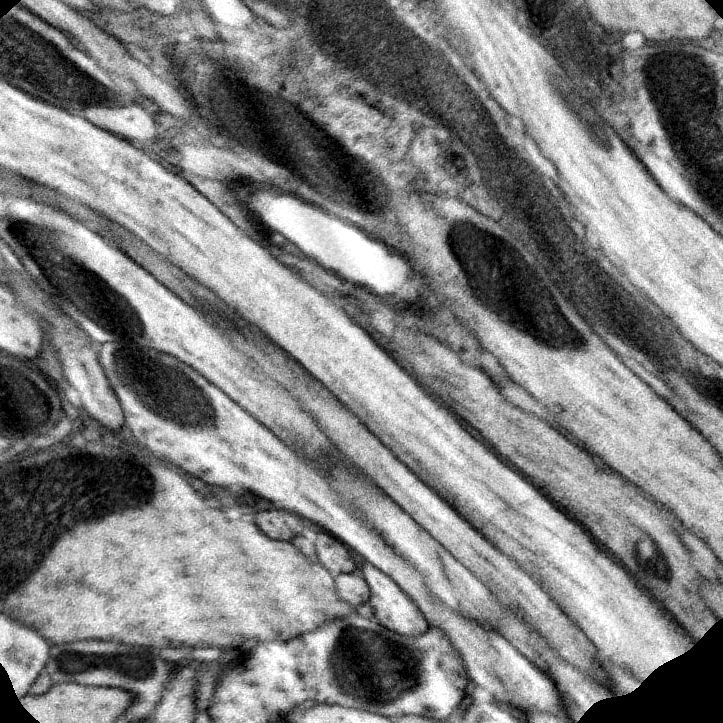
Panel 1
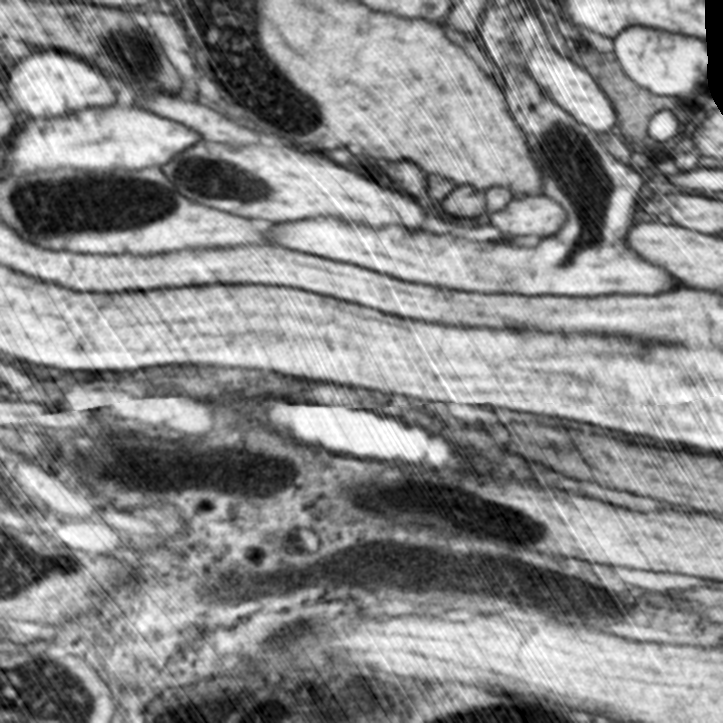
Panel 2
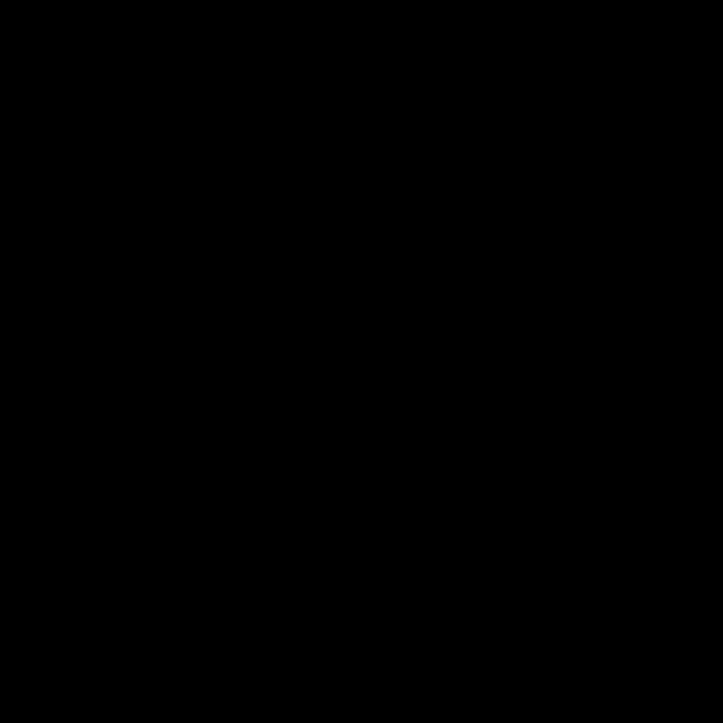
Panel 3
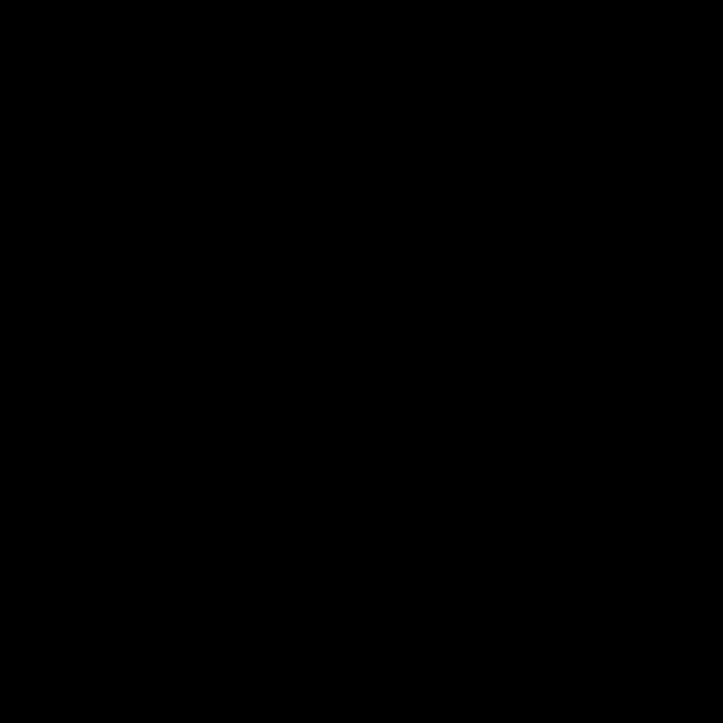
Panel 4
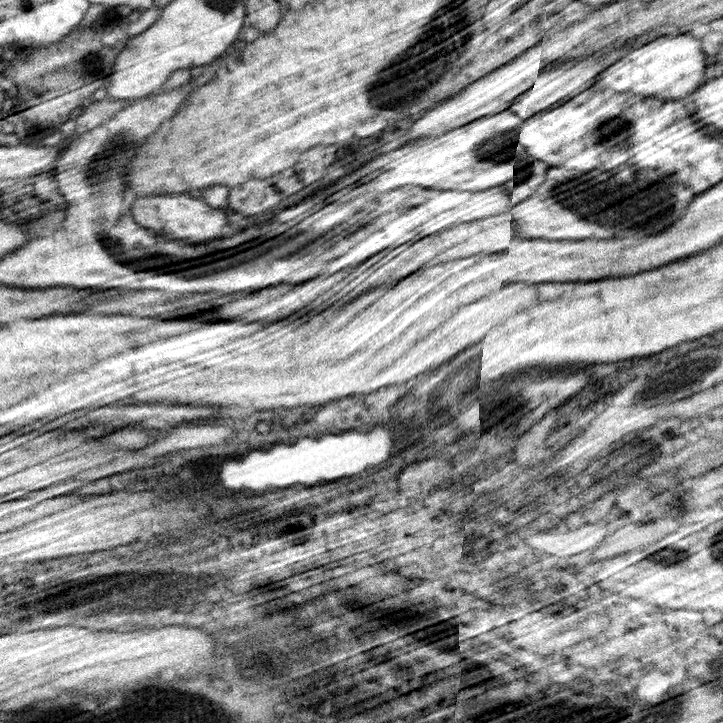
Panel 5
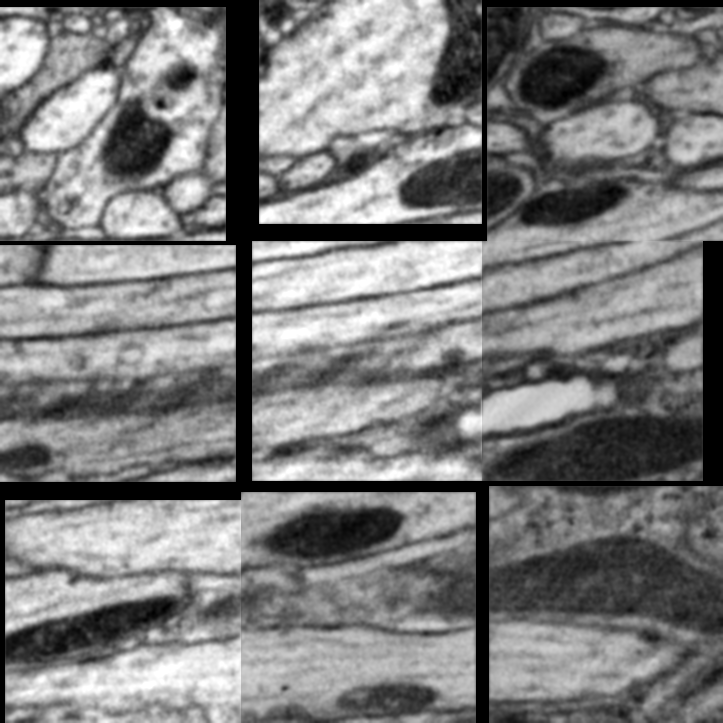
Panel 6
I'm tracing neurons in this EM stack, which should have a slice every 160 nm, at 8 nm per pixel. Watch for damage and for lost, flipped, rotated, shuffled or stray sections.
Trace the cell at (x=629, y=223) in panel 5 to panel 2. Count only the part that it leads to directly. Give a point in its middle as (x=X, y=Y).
(x=140, y=213)

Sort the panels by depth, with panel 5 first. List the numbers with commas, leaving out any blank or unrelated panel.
5, 2, 1, 6

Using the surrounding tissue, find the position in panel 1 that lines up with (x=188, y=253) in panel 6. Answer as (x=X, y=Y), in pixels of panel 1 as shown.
(x=391, y=560)

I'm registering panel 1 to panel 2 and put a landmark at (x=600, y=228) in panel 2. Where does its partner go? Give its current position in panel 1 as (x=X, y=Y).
(x=456, y=645)

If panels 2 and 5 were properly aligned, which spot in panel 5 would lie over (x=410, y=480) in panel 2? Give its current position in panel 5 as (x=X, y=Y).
(x=328, y=494)

